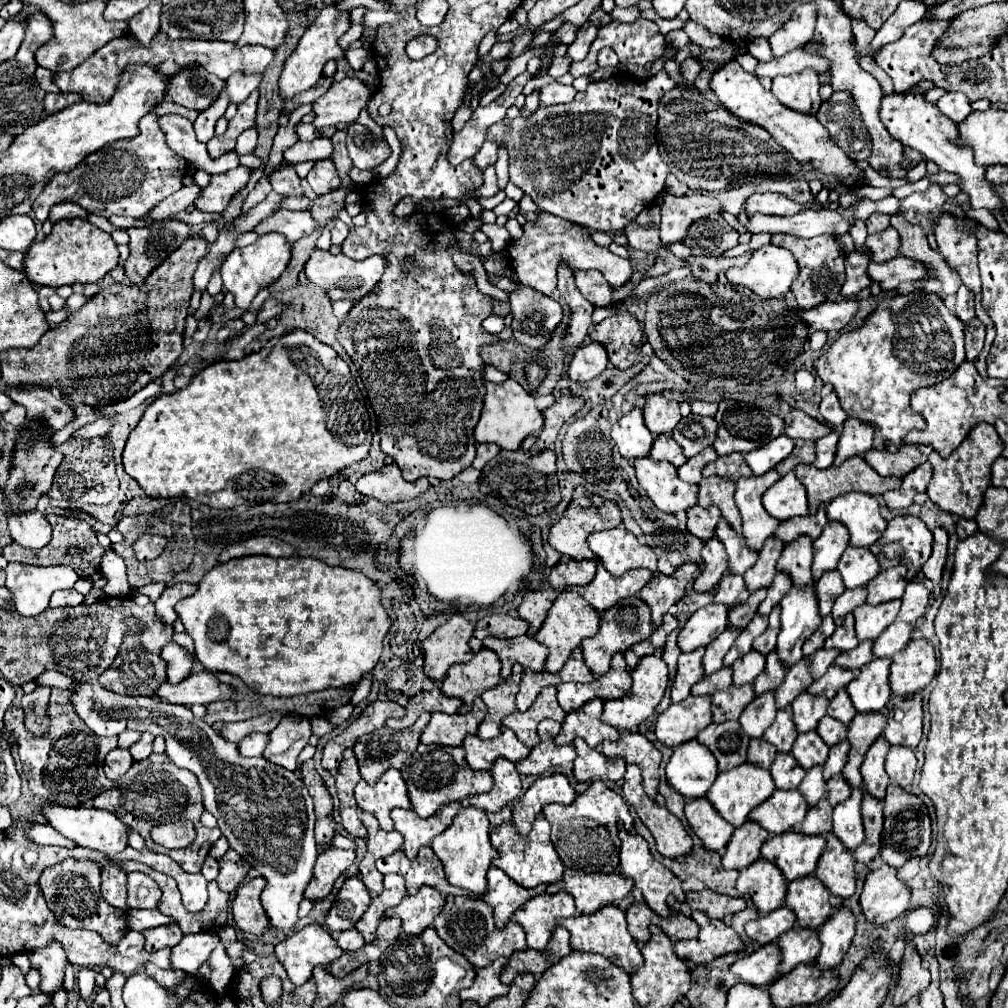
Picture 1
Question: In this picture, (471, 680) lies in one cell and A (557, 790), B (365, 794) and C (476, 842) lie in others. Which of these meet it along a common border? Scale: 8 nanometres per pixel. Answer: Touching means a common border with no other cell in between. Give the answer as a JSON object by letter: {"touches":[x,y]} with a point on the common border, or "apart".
{"A":"apart","B":"apart","C":"apart"}

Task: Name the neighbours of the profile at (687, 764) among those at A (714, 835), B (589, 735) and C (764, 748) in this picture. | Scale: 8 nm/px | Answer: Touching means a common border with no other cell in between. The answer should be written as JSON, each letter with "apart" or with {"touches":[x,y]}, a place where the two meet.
{"A":{"touches":[696,798]},"B":"apart","C":"apart"}

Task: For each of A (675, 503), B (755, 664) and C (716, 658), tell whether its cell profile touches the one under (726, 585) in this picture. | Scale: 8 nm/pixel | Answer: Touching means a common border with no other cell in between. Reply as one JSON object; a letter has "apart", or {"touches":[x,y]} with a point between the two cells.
{"A":"apart","B":"apart","C":"apart"}

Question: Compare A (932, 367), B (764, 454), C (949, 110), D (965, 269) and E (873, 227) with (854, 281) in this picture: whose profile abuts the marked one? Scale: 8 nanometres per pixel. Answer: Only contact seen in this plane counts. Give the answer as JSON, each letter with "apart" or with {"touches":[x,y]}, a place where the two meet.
{"A":"apart","B":"apart","C":"apart","D":"apart","E":"apart"}

